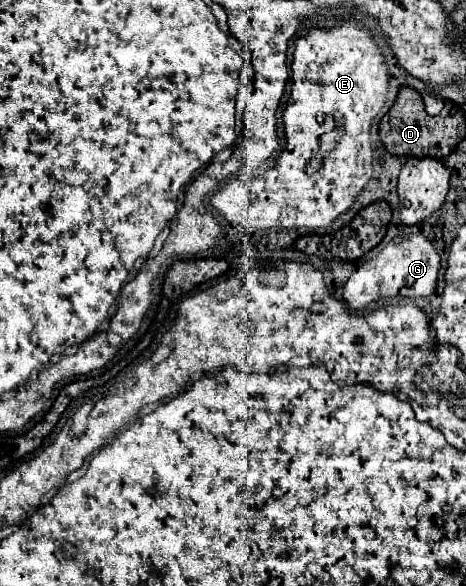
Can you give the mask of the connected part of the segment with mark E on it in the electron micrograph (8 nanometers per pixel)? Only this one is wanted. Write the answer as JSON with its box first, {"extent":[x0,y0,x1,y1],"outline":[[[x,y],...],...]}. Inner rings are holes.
{"extent":[208,21,388,231],"outline":[[[346,21],[346,23],[342,23],[342,25],[338,25],[338,27],[334,27],[334,29],[330,29],[330,31],[324,31],[324,29],[312,29],[310,33],[306,33],[306,35],[302,35],[302,37],[298,37],[296,39],[296,51],[294,51],[294,55],[296,55],[296,59],[292,61],[292,85],[290,91],[290,99],[288,99],[288,105],[286,105],[286,109],[284,109],[284,133],[286,133],[286,147],[283,147],[281,151],[278,147],[278,151],[274,153],[274,157],[270,157],[268,161],[266,161],[265,165],[262,168],[262,165],[256,169],[248,169],[248,167],[243,166],[239,172],[230,177],[228,180],[223,181],[219,184],[218,188],[208,195],[209,203],[215,209],[220,211],[220,215],[223,216],[230,225],[233,227],[239,226],[244,227],[244,229],[248,229],[248,231],[258,231],[258,229],[269,229],[269,228],[307,228],[310,230],[317,229],[328,229],[332,225],[332,221],[340,215],[340,213],[344,213],[352,203],[354,203],[354,197],[364,189],[364,185],[370,181],[370,177],[372,177],[372,147],[370,147],[370,127],[374,116],[377,116],[380,112],[381,108],[385,103],[385,97],[388,92],[388,68],[384,67],[384,59],[382,59],[382,55],[380,55],[380,51],[378,51],[378,47],[372,43],[372,39],[370,39],[370,35],[364,31],[364,29],[360,29],[358,25],[356,25],[356,21]],[[318,113],[324,113],[324,121],[322,123],[318,123],[318,119],[316,119],[316,115]],[[334,125],[342,125],[340,127],[340,139],[336,141],[336,147],[322,159],[322,165],[316,169],[316,171],[312,171],[312,173],[308,173],[306,171],[306,167],[310,167],[310,163],[312,163],[312,159],[320,153],[320,145],[322,145],[322,135],[326,135],[326,133],[330,133],[332,129],[334,129]]]}

